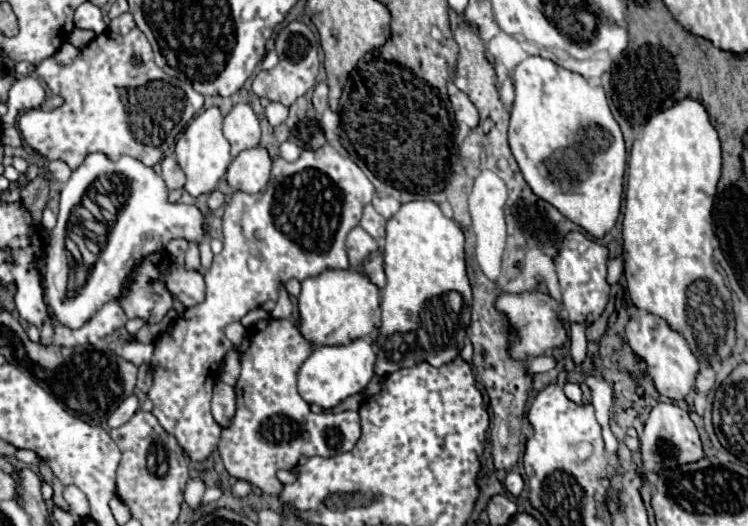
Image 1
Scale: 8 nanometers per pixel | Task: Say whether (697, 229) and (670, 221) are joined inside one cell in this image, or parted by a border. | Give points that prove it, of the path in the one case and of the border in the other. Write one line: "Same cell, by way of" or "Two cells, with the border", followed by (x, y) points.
Same cell, by way of (692, 237)

